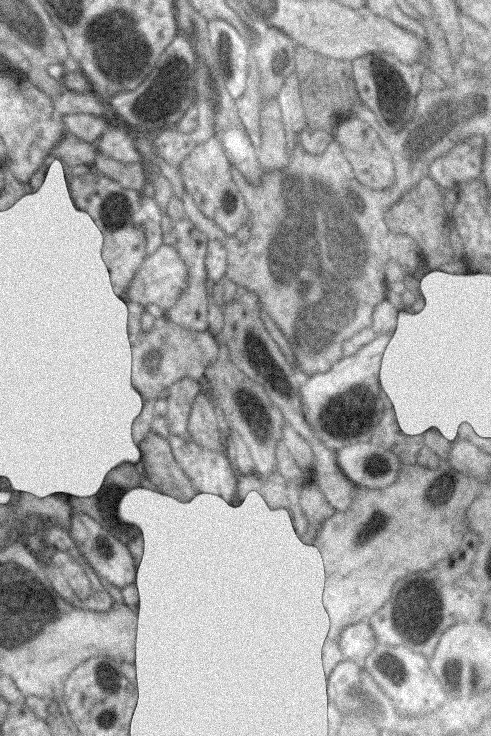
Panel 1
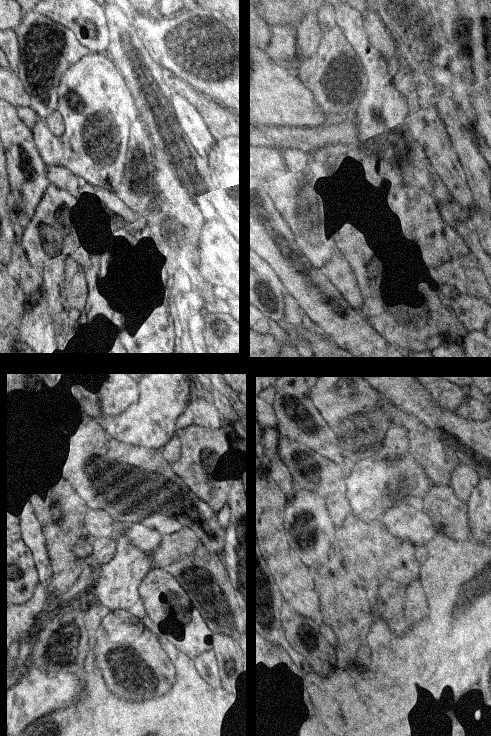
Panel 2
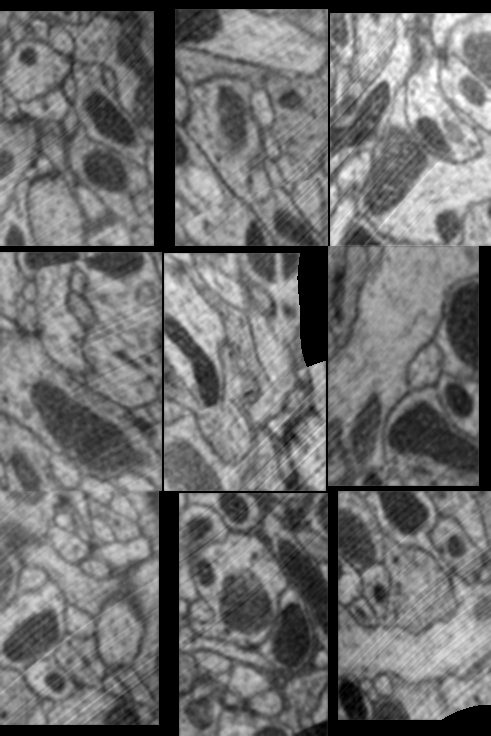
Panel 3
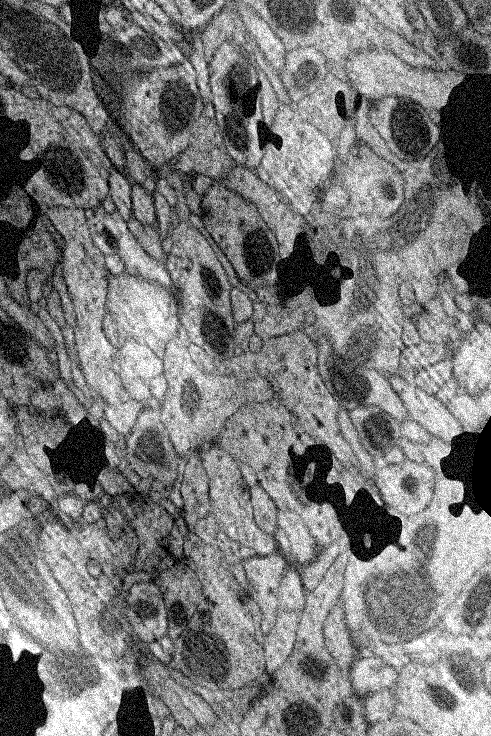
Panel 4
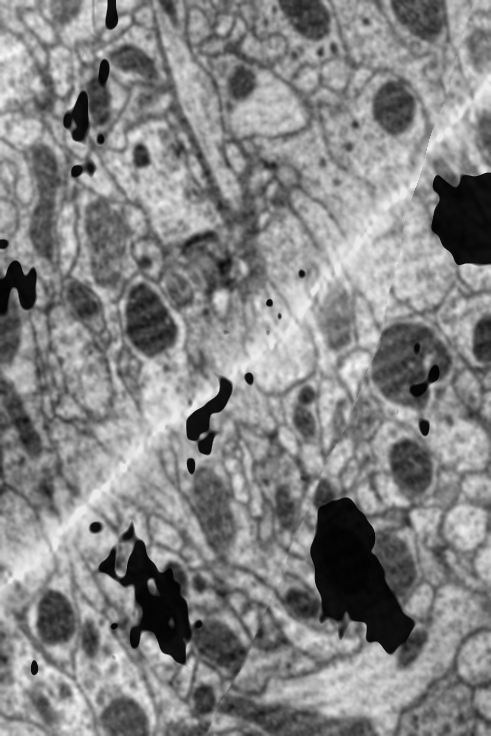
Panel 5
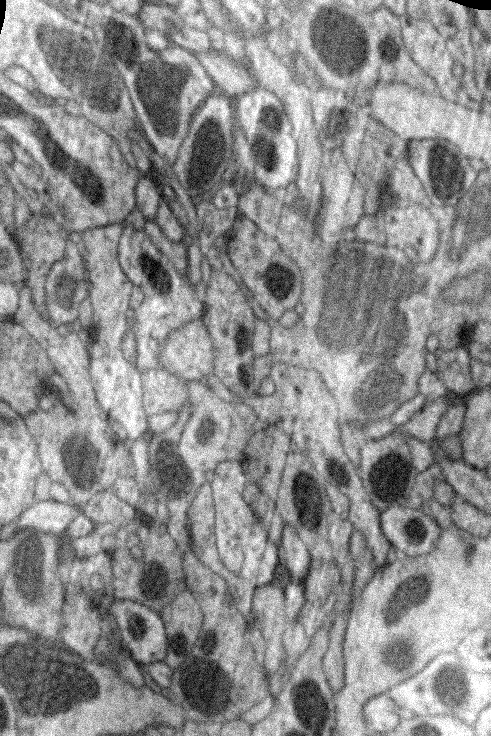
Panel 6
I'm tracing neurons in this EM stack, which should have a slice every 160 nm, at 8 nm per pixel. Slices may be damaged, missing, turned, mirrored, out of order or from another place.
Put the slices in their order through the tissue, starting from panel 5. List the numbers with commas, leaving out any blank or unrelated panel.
5, 2, 3, 1, 6, 4

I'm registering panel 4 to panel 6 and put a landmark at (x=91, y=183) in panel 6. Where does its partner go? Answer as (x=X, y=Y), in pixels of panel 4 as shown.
(x=61, y=168)

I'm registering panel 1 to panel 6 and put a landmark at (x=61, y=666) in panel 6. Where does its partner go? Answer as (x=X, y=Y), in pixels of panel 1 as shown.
(x=33, y=589)

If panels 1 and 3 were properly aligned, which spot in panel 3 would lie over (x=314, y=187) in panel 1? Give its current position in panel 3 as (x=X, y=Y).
(x=169, y=457)

